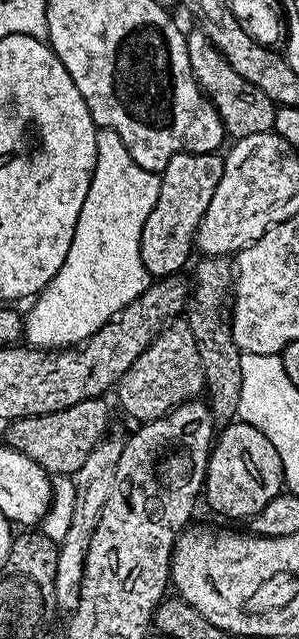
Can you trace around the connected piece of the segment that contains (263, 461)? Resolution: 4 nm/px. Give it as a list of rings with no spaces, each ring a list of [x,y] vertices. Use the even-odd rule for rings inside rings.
[[[235,420],[217,431],[210,448],[210,459],[206,464],[204,502],[226,518],[249,520],[259,514],[278,494],[283,493],[280,452],[272,448],[272,440],[252,428],[252,424]]]

